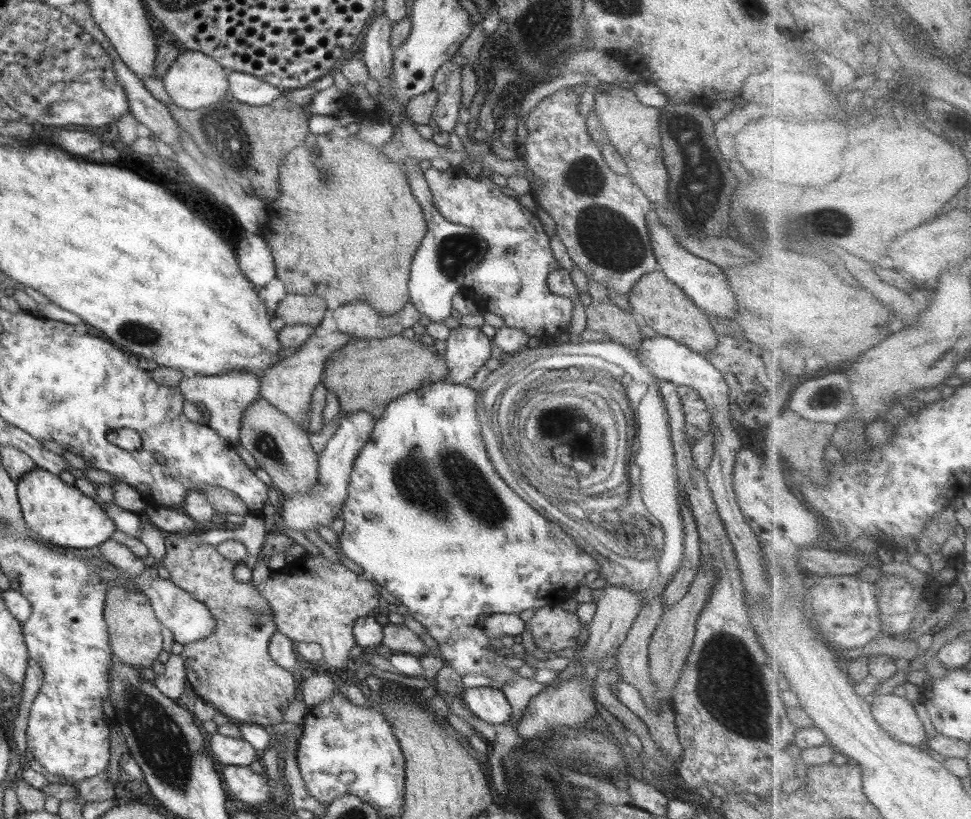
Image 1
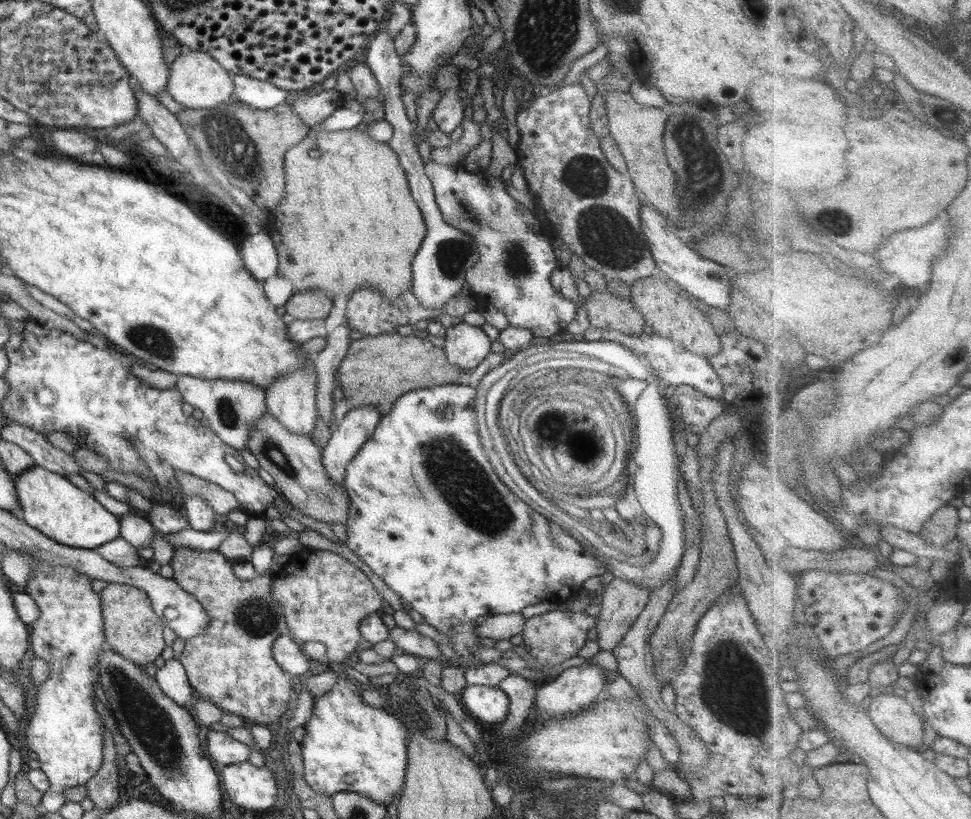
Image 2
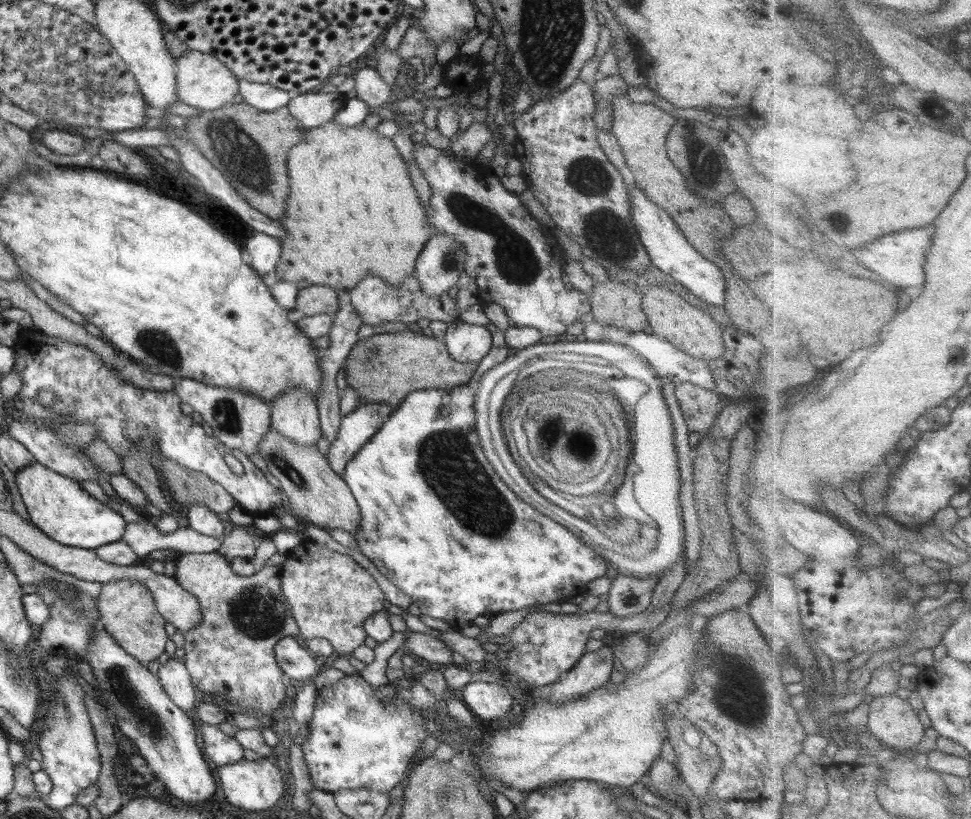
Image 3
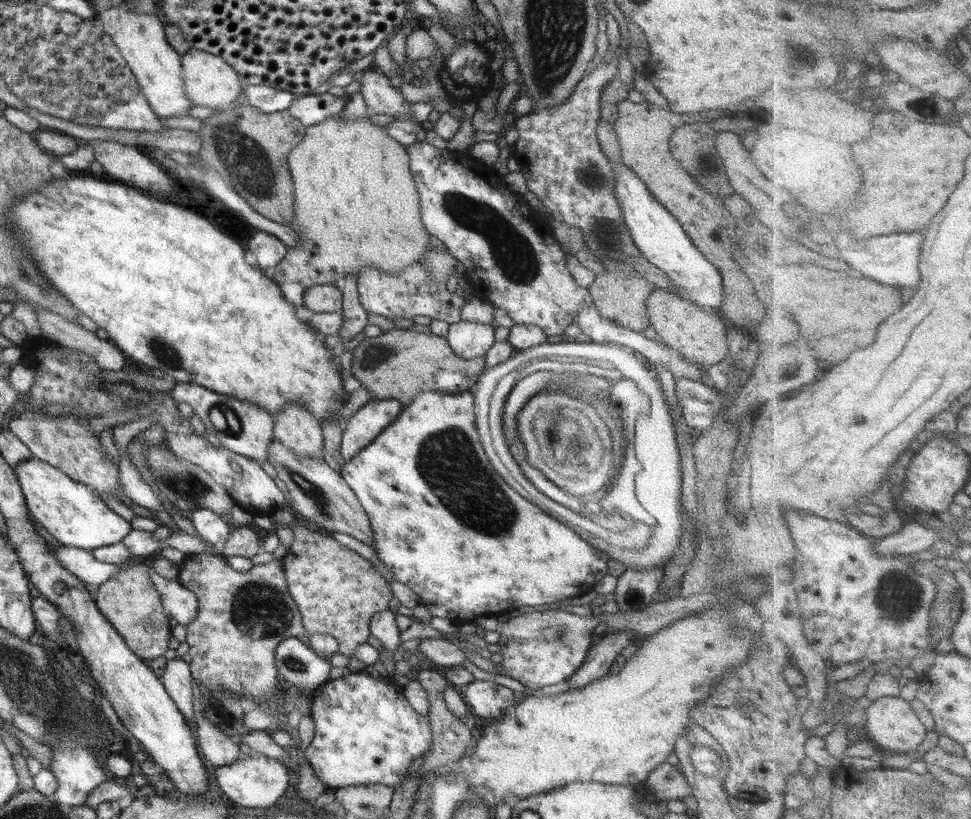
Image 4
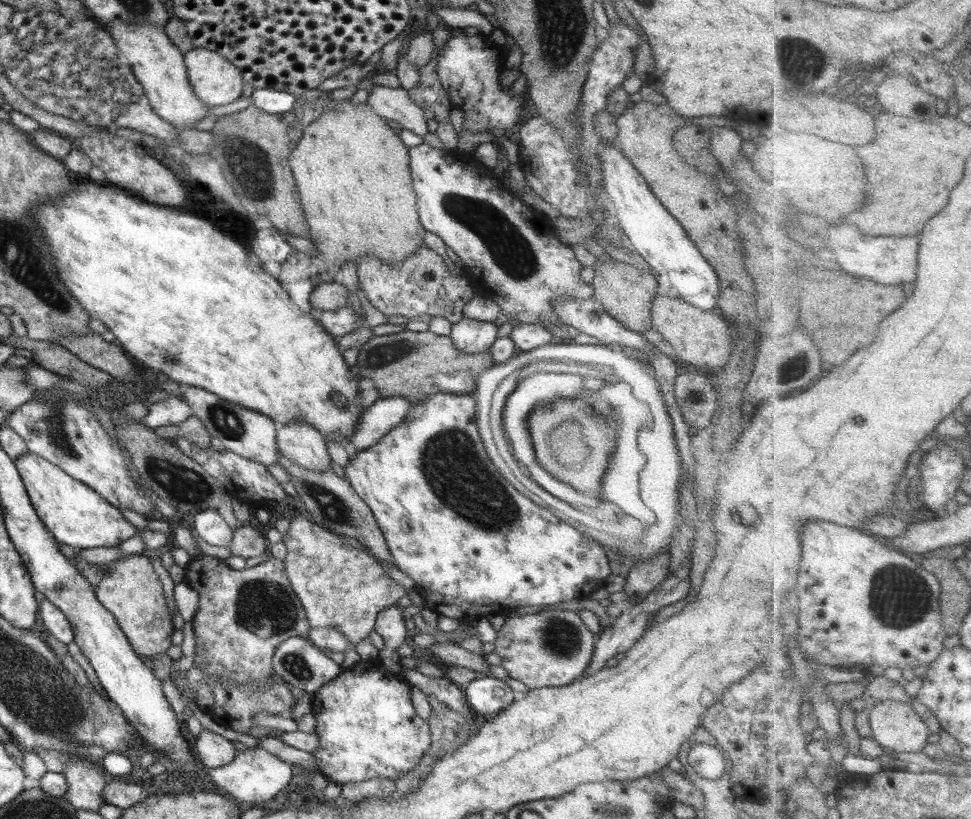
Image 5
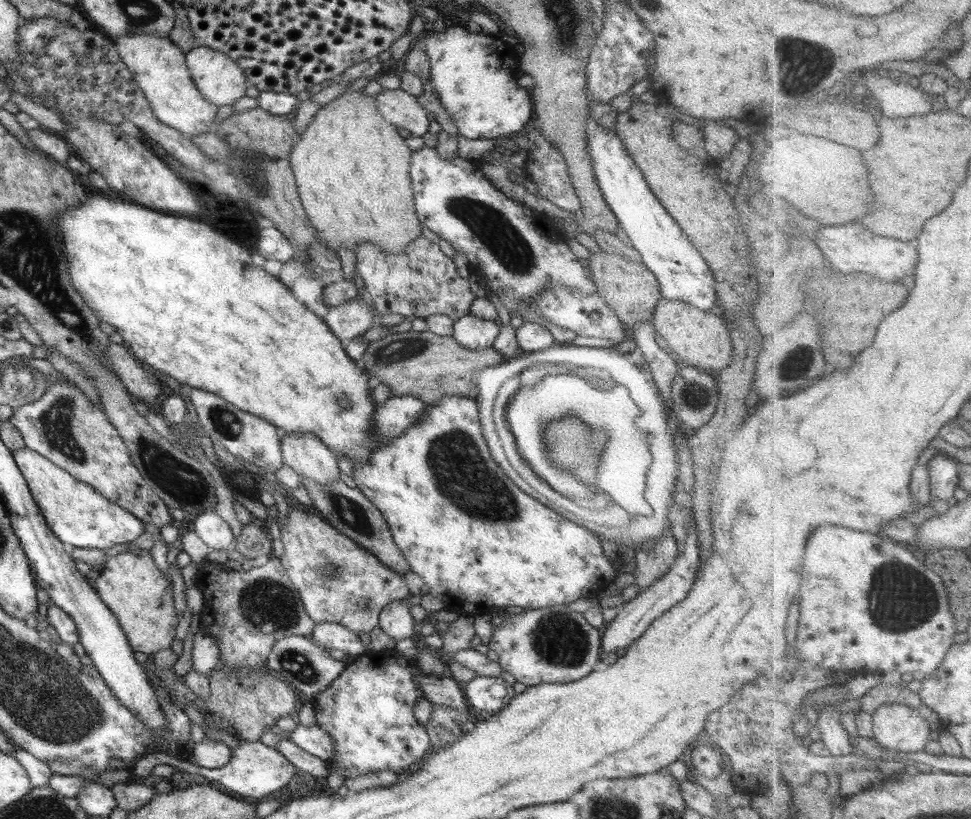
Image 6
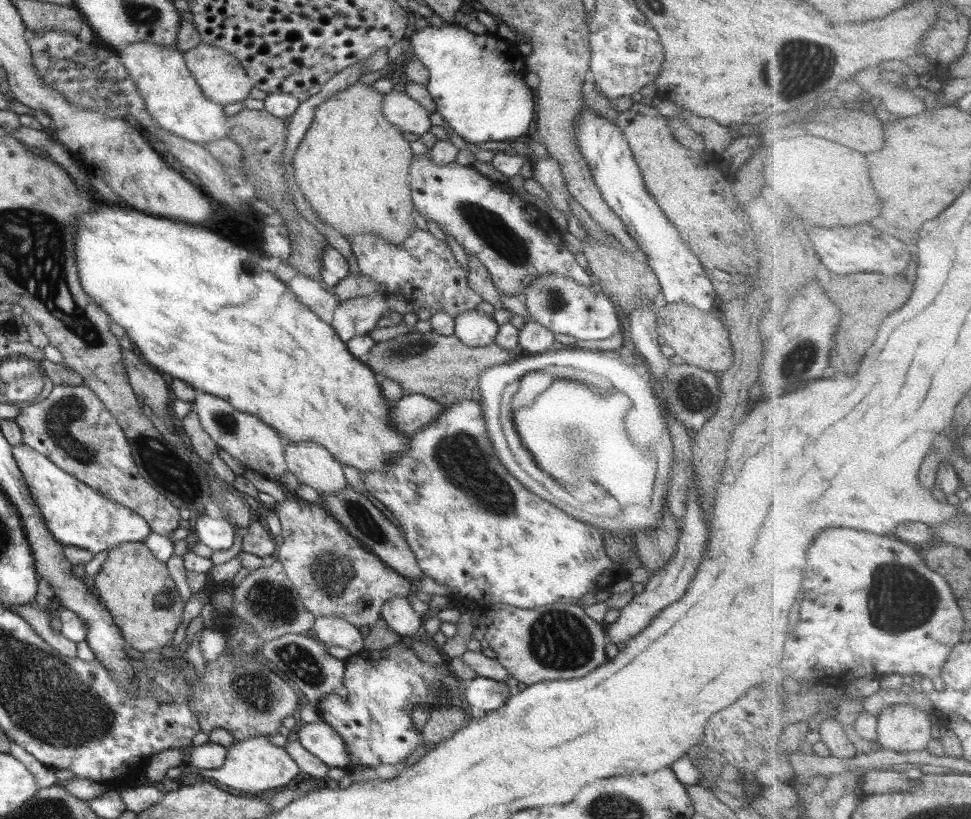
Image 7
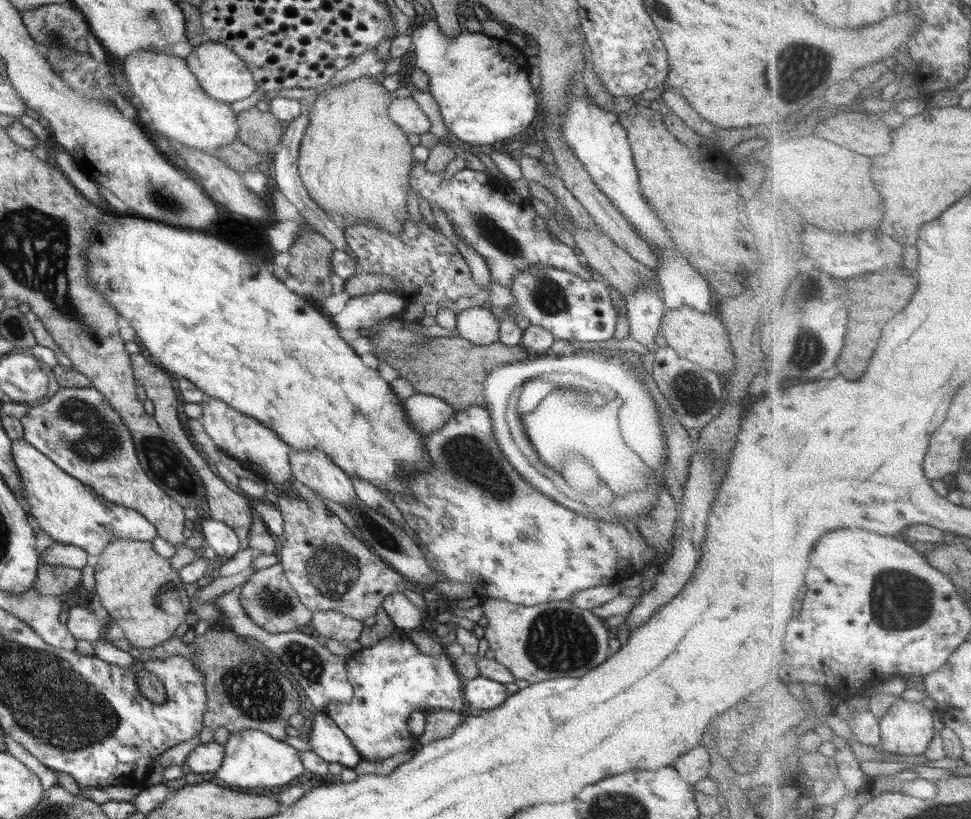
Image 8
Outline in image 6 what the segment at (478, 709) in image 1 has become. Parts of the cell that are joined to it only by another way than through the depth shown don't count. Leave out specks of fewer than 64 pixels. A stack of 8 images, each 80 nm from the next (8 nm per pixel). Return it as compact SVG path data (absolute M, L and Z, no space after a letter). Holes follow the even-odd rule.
M478 675L473 680L464 684L462 687L463 694L468 706L473 712L481 712L484 716L502 711L510 700L516 695L513 686L505 682L502 678L494 678Z

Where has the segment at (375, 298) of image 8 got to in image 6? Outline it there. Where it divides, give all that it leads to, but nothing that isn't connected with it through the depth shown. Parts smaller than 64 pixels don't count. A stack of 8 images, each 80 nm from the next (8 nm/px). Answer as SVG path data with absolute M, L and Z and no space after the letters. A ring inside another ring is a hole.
M356 298L338 307L330 307L323 321L341 341L348 341L355 336L362 336L378 322L374 316L376 309L372 302L366 304L361 298Z

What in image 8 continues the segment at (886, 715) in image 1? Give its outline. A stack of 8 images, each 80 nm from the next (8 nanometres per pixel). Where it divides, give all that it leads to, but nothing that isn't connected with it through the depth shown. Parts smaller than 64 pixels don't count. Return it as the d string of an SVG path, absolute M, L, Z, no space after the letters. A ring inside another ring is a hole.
M900 702L881 721L882 749L921 758L937 735L939 716L921 702Z

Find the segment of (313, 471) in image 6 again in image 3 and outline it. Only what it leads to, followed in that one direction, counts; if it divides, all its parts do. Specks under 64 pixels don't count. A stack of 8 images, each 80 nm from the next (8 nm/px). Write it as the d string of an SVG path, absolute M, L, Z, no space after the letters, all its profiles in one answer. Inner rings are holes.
M302 387L286 389L271 402L271 425L298 446L316 447L322 437L317 401Z

